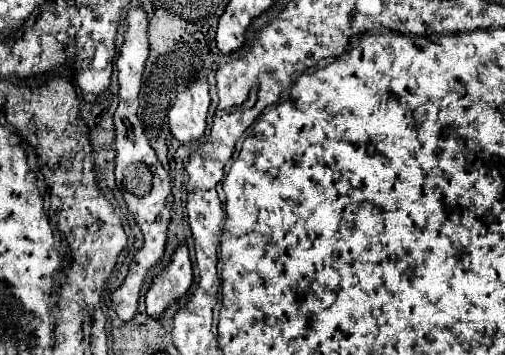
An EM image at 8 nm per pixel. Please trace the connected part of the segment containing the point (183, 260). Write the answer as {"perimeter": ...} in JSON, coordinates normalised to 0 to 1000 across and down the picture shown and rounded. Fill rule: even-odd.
{"perimeter":[[[366,685],[347,707],[339,746],[307,780],[303,803],[291,820],[291,887],[303,899],[315,899],[331,865],[339,865],[347,848],[366,837],[382,797],[382,763],[378,735]]]}

